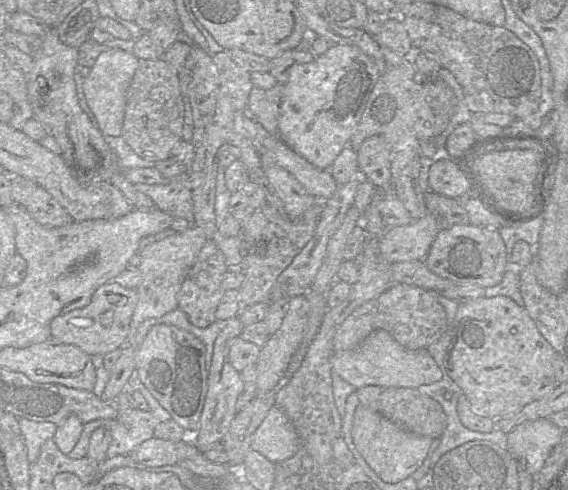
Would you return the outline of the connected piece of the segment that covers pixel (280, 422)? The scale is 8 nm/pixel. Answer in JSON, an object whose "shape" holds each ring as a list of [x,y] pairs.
{"shape":[[[274,405],[253,434],[251,449],[279,463],[294,456],[300,448],[300,438],[293,423]]]}

